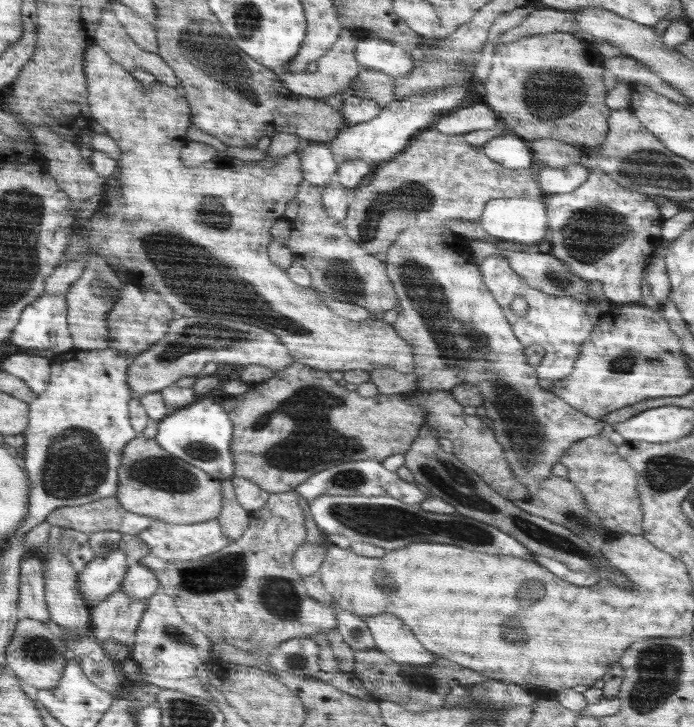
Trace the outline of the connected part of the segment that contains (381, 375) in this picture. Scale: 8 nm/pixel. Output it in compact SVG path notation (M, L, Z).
M378 367L371 370L369 375L380 395L410 394L417 390L417 376L413 372L401 373L391 368Z

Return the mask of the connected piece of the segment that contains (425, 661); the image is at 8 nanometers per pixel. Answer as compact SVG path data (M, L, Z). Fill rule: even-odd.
M380 613L365 618L375 640L375 648L394 662L422 668L434 662L434 654L422 648L414 634L394 614Z

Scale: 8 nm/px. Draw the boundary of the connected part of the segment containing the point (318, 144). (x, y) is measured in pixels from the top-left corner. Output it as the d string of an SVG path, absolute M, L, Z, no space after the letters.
M300 140L298 156L301 156L303 178L320 190L335 179L338 163L329 141Z

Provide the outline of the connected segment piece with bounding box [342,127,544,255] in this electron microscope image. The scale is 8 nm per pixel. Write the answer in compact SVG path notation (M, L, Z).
M431 127L415 135L409 144L410 146L394 158L372 165L370 182L357 186L351 193L348 214L342 226L348 238L358 243L368 254L388 251L390 245L398 239L398 235L412 227L428 229L438 224L446 224L452 218L478 222L486 202L490 200L516 196L526 196L529 199L534 196L533 199L538 200L541 199L538 196L544 196L539 184L534 182L535 174L531 167L510 170L488 158L481 147L468 144L463 135L447 135Z

